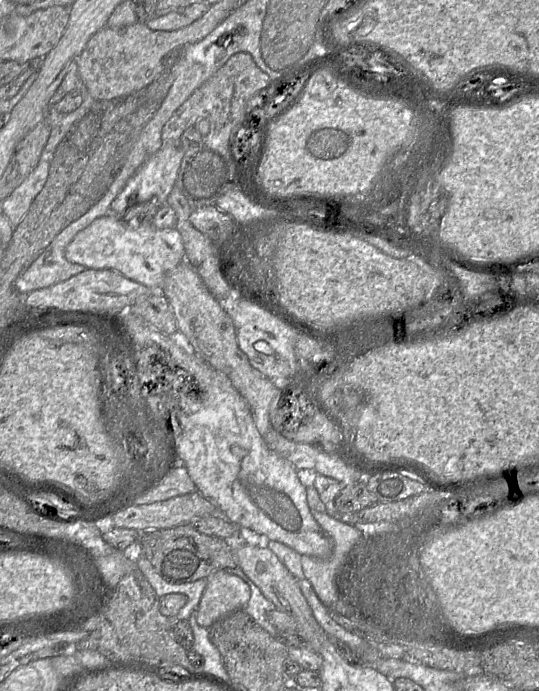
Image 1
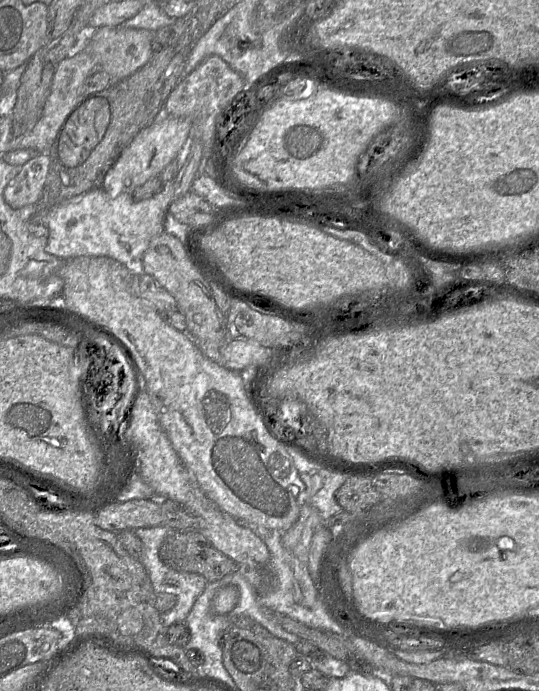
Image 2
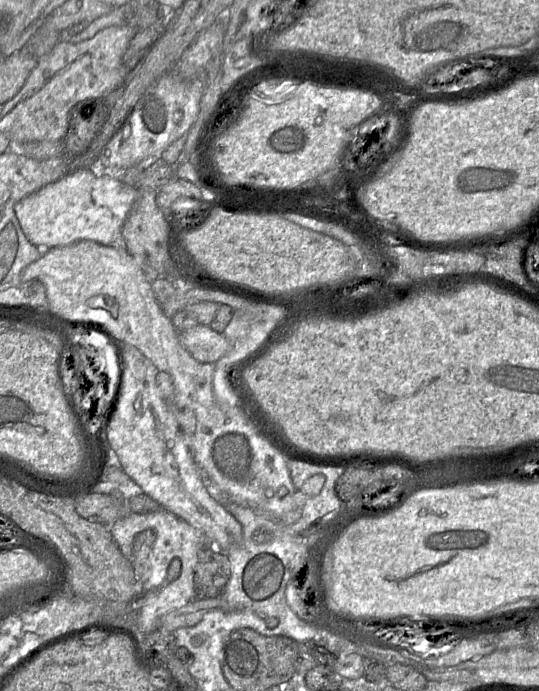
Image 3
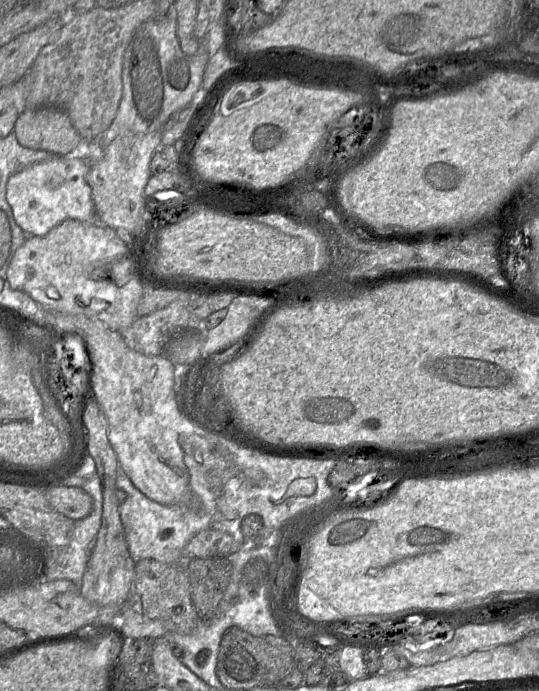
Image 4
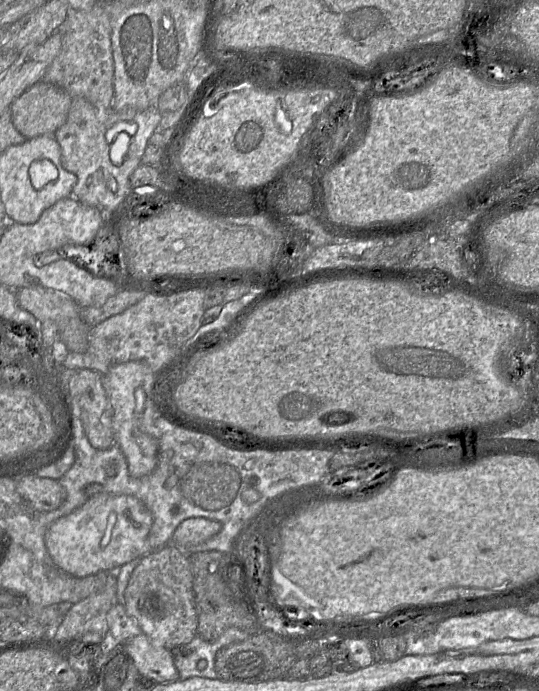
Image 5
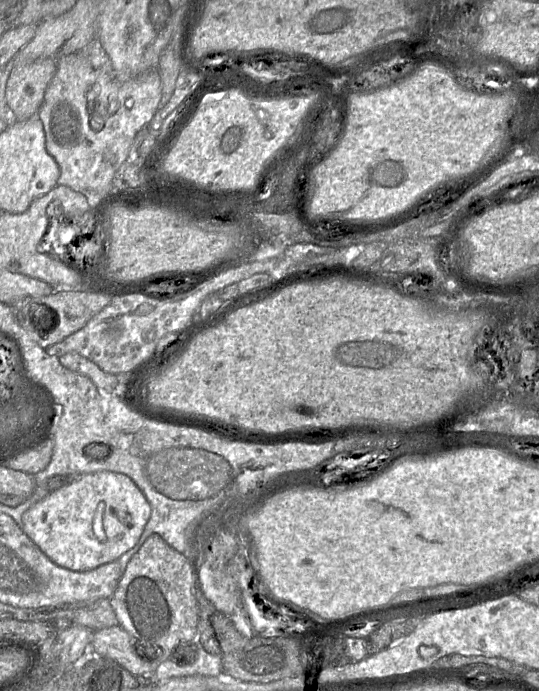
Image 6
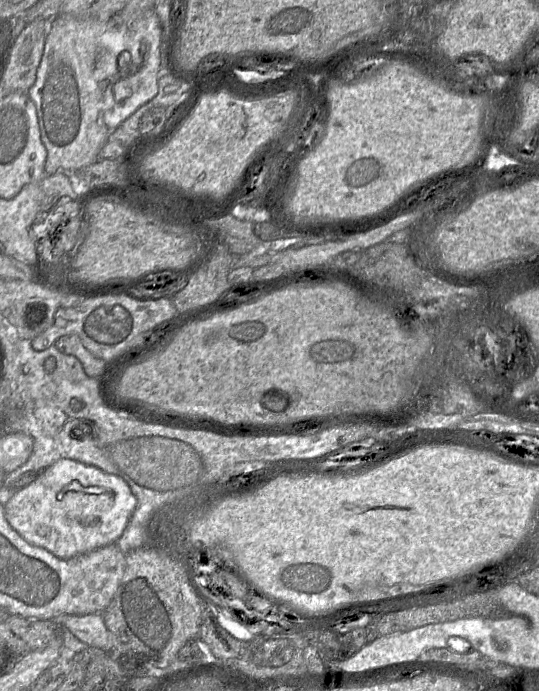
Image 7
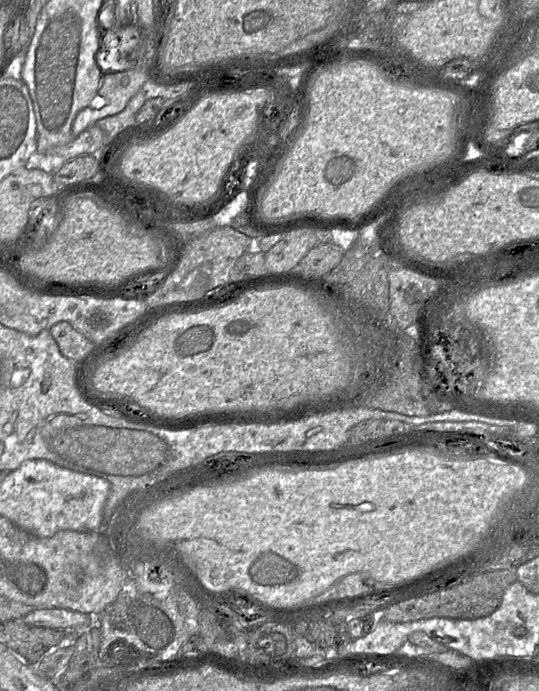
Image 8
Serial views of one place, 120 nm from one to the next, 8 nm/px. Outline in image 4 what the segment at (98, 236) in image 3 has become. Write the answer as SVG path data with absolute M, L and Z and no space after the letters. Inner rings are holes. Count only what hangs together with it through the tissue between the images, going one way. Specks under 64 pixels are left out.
M57 156L25 167L12 175L6 185L6 200L16 223L27 236L43 236L66 219L98 222L87 182L90 167L80 159Z

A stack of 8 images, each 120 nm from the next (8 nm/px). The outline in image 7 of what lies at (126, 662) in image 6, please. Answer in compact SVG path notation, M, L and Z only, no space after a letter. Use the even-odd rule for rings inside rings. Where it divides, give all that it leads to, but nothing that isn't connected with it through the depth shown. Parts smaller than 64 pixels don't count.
M101 613L63 615L49 620L53 620L62 627L67 628L88 647L99 648L107 653L112 648L112 635L108 632Z

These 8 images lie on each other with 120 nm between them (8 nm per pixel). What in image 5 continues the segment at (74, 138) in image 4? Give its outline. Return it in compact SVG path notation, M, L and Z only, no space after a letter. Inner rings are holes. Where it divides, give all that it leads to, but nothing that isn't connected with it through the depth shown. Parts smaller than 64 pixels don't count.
M38 81L11 104L11 120L25 139L53 135L68 116L72 97L62 88Z

